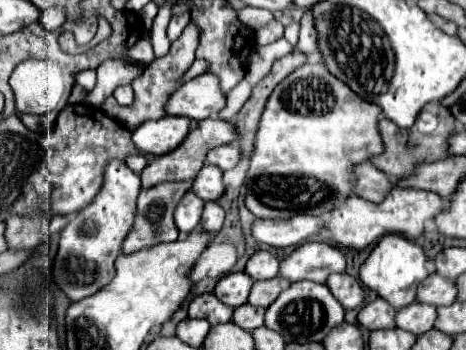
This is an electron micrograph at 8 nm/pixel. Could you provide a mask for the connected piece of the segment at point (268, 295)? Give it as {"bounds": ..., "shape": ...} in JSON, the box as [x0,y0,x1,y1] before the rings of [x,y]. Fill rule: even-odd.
{"bounds":[247,277,291,307],"shape":[[[273,277],[273,279],[267,279],[267,281],[255,281],[253,283],[253,289],[249,293],[247,303],[253,305],[253,307],[267,307],[289,285],[291,283],[287,279],[283,279],[283,277]]]}

